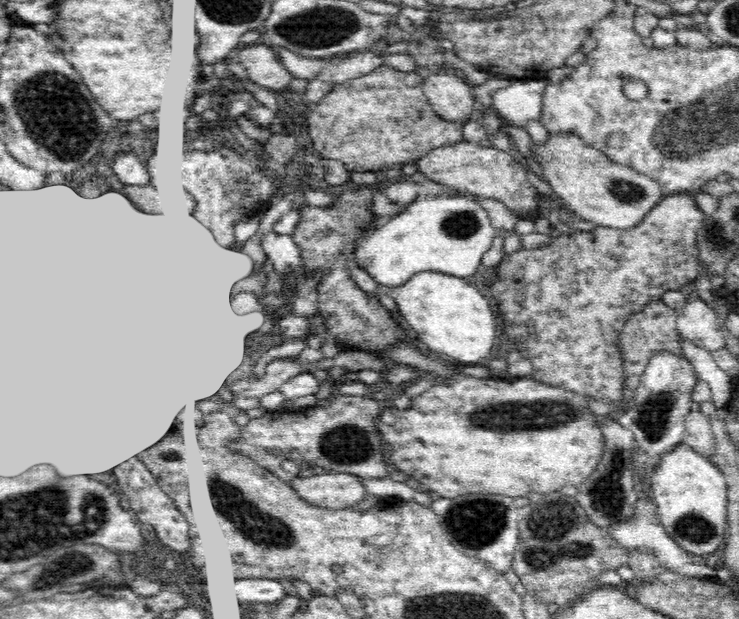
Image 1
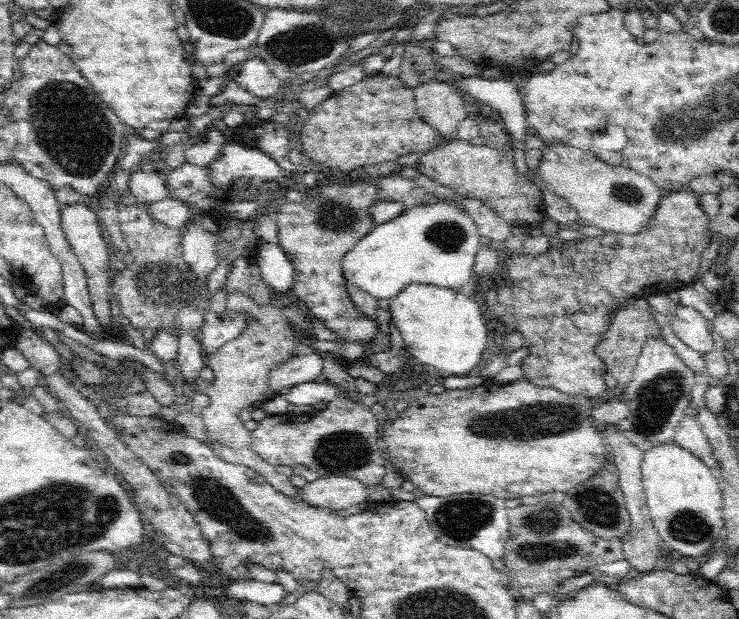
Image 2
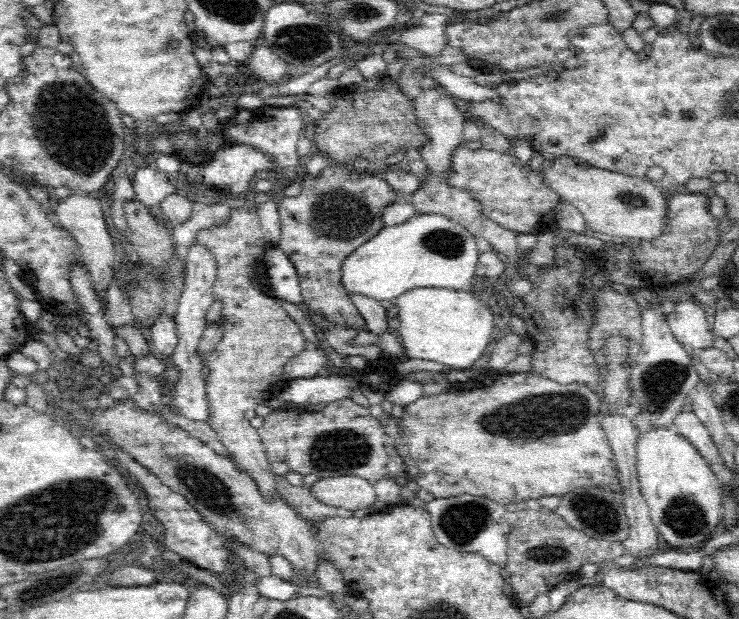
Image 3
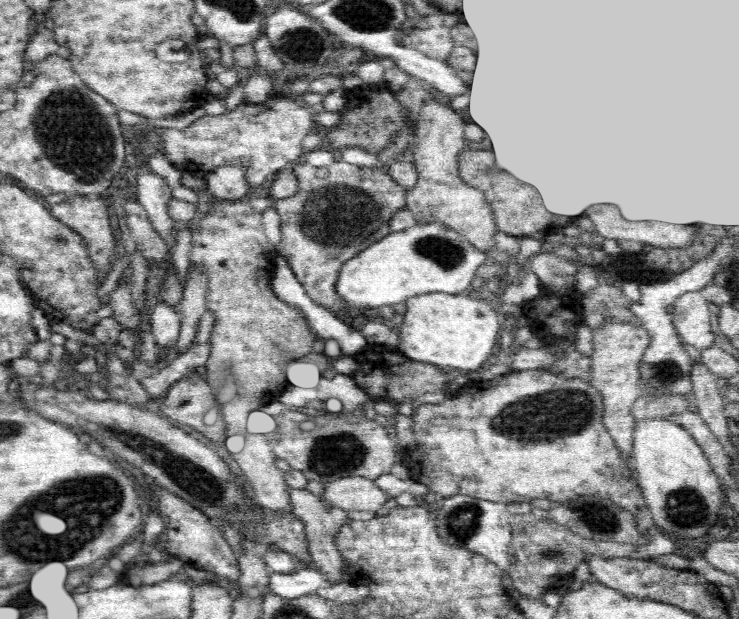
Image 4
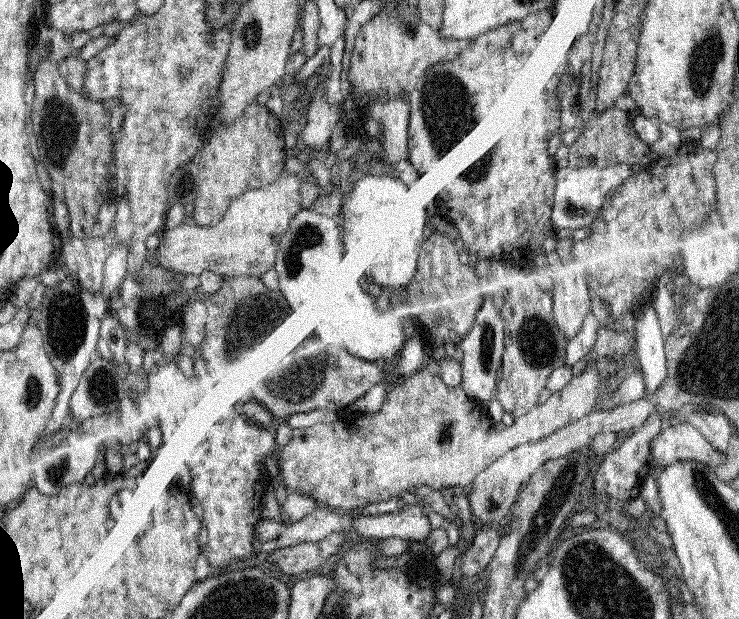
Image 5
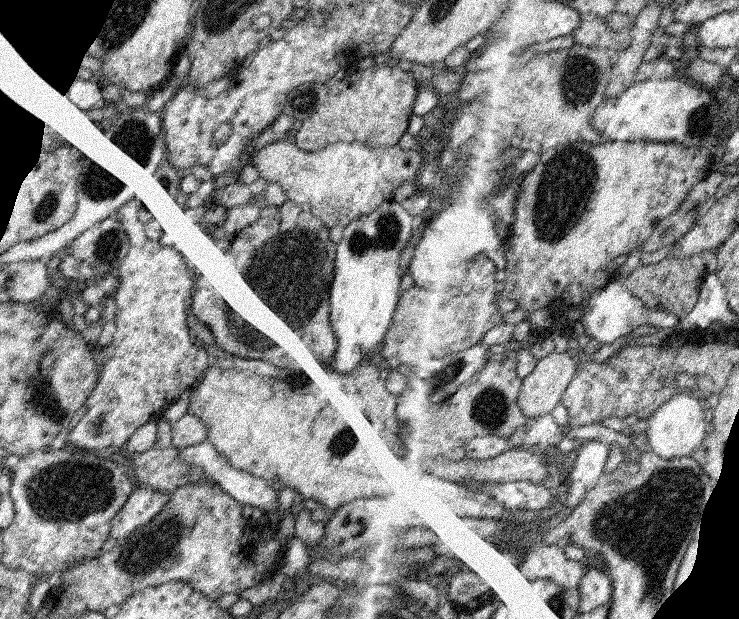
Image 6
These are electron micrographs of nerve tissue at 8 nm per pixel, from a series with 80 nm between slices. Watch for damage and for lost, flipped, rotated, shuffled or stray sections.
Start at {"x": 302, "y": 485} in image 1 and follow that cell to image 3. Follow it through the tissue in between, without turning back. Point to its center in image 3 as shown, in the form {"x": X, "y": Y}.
{"x": 352, "y": 493}

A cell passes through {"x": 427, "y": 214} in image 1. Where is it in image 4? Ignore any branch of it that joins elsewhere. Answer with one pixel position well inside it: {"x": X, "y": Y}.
{"x": 433, "y": 258}

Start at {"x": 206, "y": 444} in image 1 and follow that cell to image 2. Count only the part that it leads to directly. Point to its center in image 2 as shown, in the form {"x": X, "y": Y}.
{"x": 241, "y": 368}

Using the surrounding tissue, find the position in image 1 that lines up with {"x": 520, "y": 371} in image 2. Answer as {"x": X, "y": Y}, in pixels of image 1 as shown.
{"x": 533, "y": 363}

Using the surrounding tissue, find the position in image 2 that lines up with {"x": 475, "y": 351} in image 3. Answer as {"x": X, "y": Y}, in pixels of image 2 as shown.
{"x": 476, "y": 359}

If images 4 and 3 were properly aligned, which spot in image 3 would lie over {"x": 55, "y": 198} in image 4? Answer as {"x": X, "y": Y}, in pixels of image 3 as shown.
{"x": 55, "y": 198}

